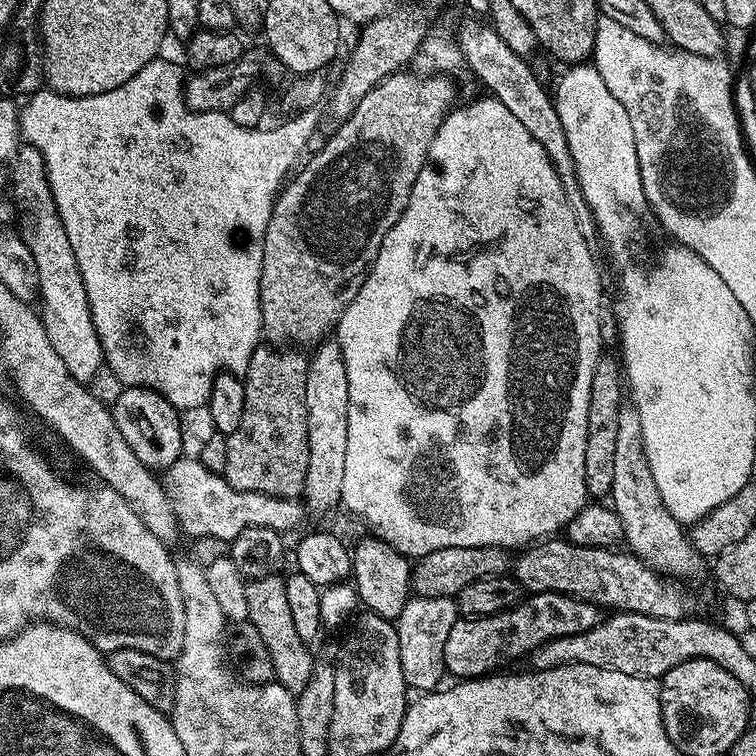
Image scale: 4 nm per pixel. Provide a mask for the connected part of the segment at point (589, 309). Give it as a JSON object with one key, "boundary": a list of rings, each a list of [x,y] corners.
{"boundary":[[[498,99],[476,100],[465,108],[453,107],[444,117],[442,126],[438,126],[438,134],[434,134],[434,142],[428,147],[428,161],[422,166],[414,186],[410,190],[410,198],[406,202],[406,210],[400,215],[400,220],[390,226],[386,238],[382,238],[382,246],[378,250],[378,258],[374,258],[372,269],[362,282],[358,294],[354,294],[354,302],[346,306],[340,316],[340,322],[334,329],[335,339],[340,342],[342,358],[346,362],[346,382],[350,382],[350,407],[348,407],[348,433],[346,434],[346,474],[342,474],[342,494],[340,504],[348,507],[356,516],[361,516],[375,535],[394,546],[401,554],[409,558],[419,558],[434,550],[446,550],[446,546],[498,546],[509,550],[520,550],[533,542],[539,542],[551,537],[559,530],[567,529],[578,510],[582,510],[589,499],[584,481],[586,466],[586,414],[590,410],[590,378],[594,378],[594,366],[602,358],[600,352],[600,303],[604,300],[604,288],[600,285],[600,272],[588,252],[580,248],[568,248],[568,220],[560,216],[562,206],[562,191],[560,178],[550,158],[542,154],[542,149],[530,131],[522,126],[522,122],[510,114]]]}

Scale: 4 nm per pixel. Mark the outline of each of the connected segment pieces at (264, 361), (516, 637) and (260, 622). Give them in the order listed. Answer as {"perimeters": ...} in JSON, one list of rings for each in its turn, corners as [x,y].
{"perimeters":[[[[257,346],[254,354],[250,358],[248,368],[242,374],[242,381],[245,388],[245,410],[242,412],[242,420],[238,423],[237,429],[227,435],[226,456],[224,460],[223,477],[230,486],[234,486],[243,492],[257,492],[267,496],[277,496],[280,500],[297,499],[304,491],[306,482],[306,470],[310,466],[310,446],[308,445],[308,435],[306,434],[306,418],[308,417],[308,407],[304,399],[306,398],[306,370],[308,369],[309,357],[303,356],[300,350],[277,350],[275,347]]],[[[537,592],[521,599],[513,608],[507,608],[496,616],[481,616],[479,618],[457,618],[450,635],[446,637],[446,650],[444,651],[444,667],[456,678],[479,678],[497,671],[500,656],[508,660],[516,660],[519,656],[527,657],[554,638],[562,638],[570,634],[582,634],[590,630],[602,619],[602,612],[597,605],[588,604],[578,600],[575,596],[565,596],[563,592]]],[[[267,574],[259,578],[249,579],[246,583],[246,610],[248,611],[248,620],[262,634],[262,642],[266,642],[266,650],[270,650],[270,662],[274,662],[275,683],[281,684],[289,692],[295,694],[310,682],[312,665],[314,657],[310,649],[309,641],[302,639],[296,627],[294,627],[294,618],[290,615],[290,606],[286,599],[285,577],[283,575]]]]}

